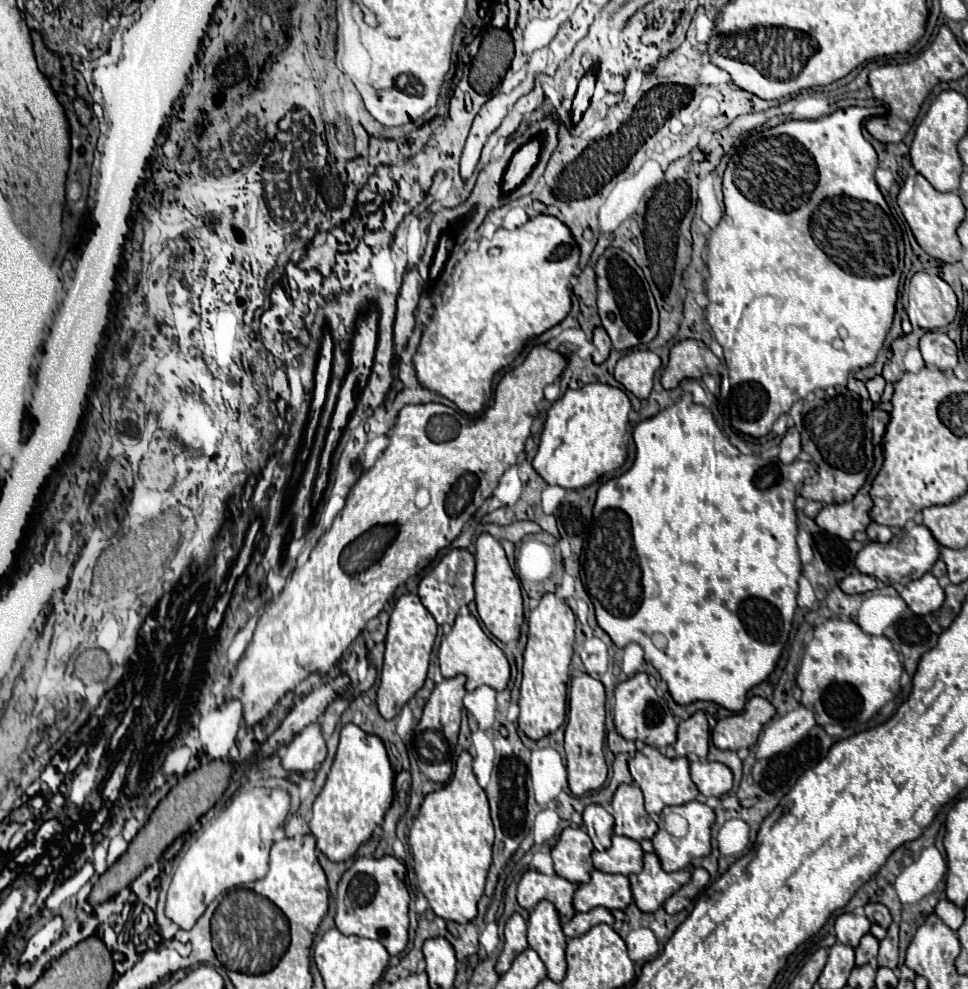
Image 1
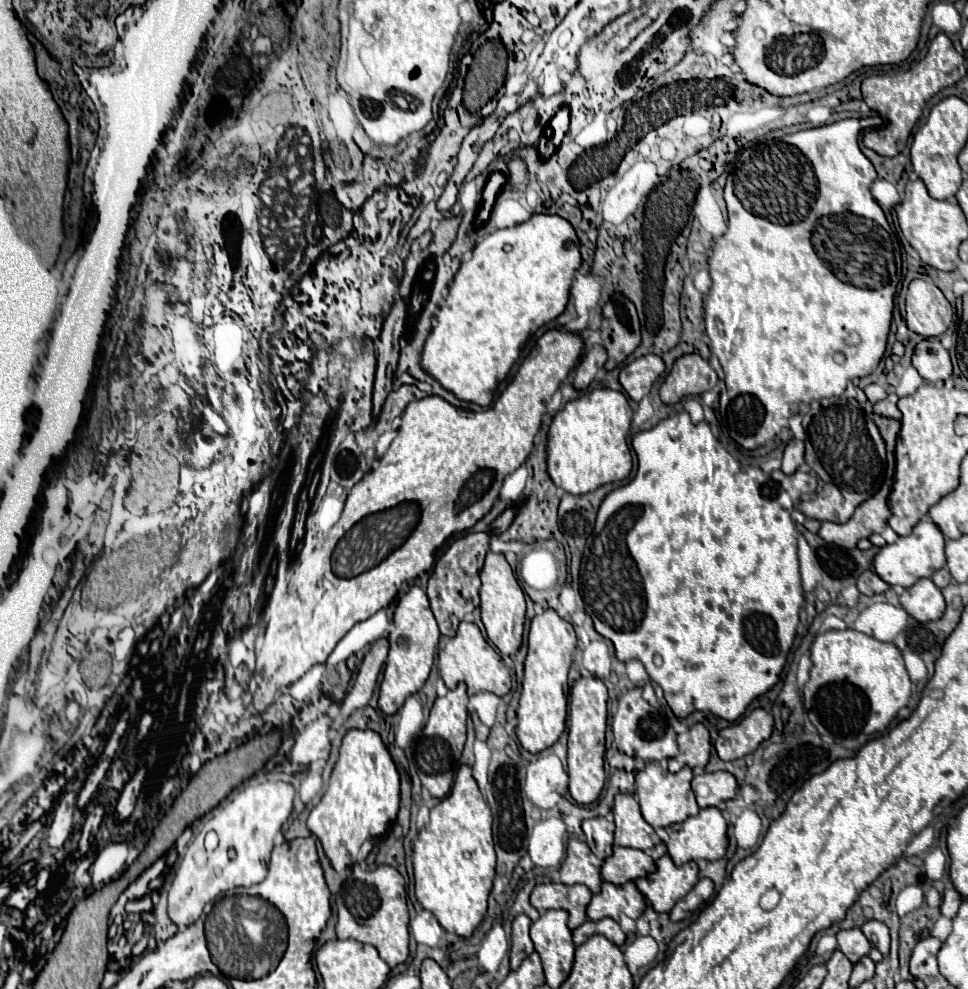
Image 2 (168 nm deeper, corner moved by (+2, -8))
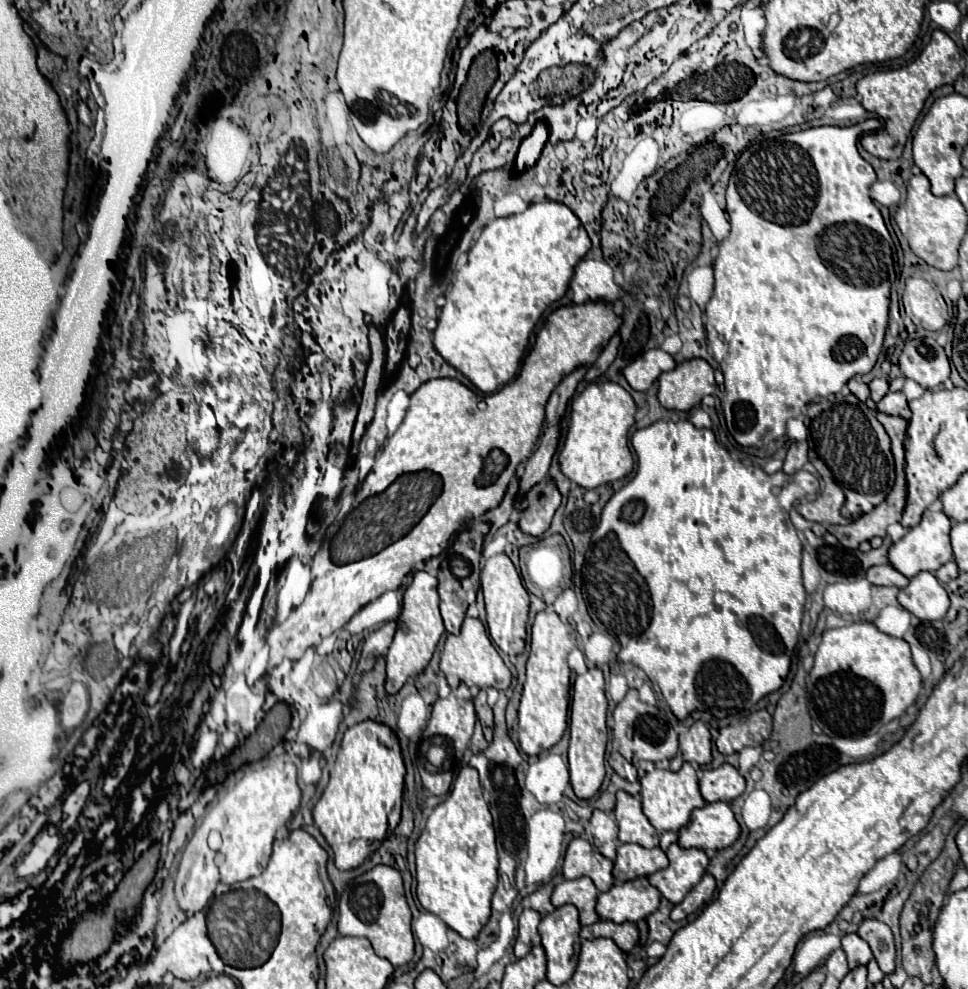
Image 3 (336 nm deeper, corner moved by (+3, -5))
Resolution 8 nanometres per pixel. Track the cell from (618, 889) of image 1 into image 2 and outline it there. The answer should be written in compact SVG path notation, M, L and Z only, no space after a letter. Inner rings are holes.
M603 882L603 890L595 894L587 906L587 916L591 920L613 918L619 922L623 914L629 918L639 918L645 906L645 896L637 890L635 882L627 882L623 886Z

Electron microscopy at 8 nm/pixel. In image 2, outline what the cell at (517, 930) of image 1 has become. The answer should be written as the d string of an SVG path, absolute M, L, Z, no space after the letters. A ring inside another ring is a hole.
M519 914L513 920L513 932L511 932L511 970L517 970L525 956L533 952L533 942L529 938L529 926L531 920L525 914Z

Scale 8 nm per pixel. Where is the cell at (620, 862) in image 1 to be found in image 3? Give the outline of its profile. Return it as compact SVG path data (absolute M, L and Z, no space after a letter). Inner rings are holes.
M622 843L618 847L618 857L614 861L612 875L616 881L632 881L638 877L648 877L660 869L668 867L668 857L660 847L640 847L636 843Z

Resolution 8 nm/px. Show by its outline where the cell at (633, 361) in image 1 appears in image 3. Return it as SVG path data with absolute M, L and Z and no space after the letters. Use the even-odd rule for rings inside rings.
M650 349L638 359L634 359L628 367L624 367L624 377L634 391L648 391L650 385L660 377L660 373L674 369L676 363L672 355L662 349Z

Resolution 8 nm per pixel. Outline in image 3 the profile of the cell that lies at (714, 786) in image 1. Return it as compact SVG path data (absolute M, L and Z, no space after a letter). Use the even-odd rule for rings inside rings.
M720 765L716 769L704 769L700 777L700 793L706 803L726 801L730 803L744 791L744 777L732 765Z

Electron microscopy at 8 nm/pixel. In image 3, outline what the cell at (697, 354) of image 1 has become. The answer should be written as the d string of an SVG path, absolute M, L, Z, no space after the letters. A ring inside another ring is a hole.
M704 359L682 361L672 371L662 373L660 379L658 379L658 383L660 383L660 387L658 387L658 401L666 409L678 409L678 411L688 411L694 405L698 405L702 401L702 397L714 393L714 385L716 385L714 383L714 369Z

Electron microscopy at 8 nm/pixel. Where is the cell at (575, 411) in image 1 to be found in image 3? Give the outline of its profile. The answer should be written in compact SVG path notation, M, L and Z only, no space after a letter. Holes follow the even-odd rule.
M612 381L590 383L572 399L568 433L560 451L560 471L582 489L626 477L632 471L632 453L628 449L628 431L634 425L636 405L626 389Z

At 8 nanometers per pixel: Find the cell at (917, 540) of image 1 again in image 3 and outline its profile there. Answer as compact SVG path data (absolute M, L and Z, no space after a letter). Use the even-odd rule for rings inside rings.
M926 511L922 515L922 523L908 529L908 533L890 547L890 551L888 551L890 565L908 579L912 579L920 571L934 573L940 565L944 565L946 561L952 559L952 547L948 541L948 533L950 533L950 519L942 511L938 511L938 513Z

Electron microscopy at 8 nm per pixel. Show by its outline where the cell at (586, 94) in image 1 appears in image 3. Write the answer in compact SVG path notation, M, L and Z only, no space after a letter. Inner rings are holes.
M538 121L534 131L522 141L520 145L520 151L516 155L516 169L522 173L530 167L534 167L542 155L542 149L548 141L548 135L550 135L550 127L546 121Z

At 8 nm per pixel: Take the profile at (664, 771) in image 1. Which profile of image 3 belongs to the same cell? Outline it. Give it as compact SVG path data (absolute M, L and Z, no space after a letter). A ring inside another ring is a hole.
M684 763L680 771L670 771L670 769L654 769L646 773L642 779L642 809L648 821L654 825L658 833L662 831L678 831L682 825L688 823L690 811L696 807L704 807L706 801L702 801L702 795L698 791L698 777L696 771L690 763Z

